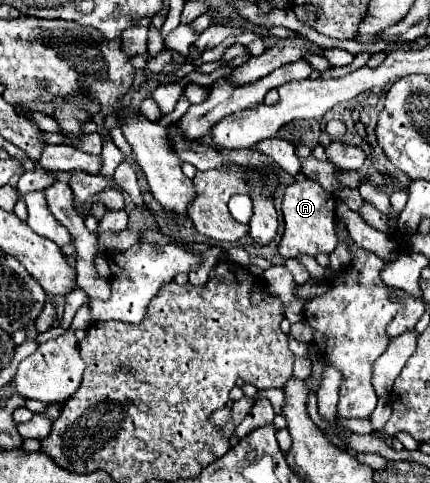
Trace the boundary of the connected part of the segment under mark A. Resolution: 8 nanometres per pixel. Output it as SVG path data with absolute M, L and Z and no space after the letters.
M304 179L302 183L292 183L286 187L282 215L284 215L284 235L278 245L278 251L284 259L298 255L318 255L332 253L336 247L334 237L334 195L326 193L322 185L312 179Z

